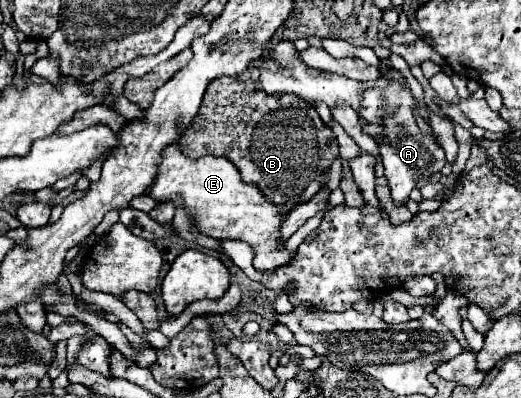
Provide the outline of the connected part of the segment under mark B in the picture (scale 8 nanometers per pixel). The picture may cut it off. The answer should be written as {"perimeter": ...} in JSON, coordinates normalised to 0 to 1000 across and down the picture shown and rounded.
{"perimeter":[[[472,173],[468,183],[449,193],[411,198],[395,224],[395,239],[372,314],[353,334],[345,354],[345,374],[372,399],[388,389],[434,394],[438,405],[453,415],[464,455],[488,460],[522,515],[541,525],[541,540],[545,540],[560,530],[564,520],[595,505],[618,475],[622,440],[630,435],[630,420],[649,389],[649,354],[641,334],[618,309],[607,274],[587,264],[587,254],[572,254],[572,244],[503,239],[495,234],[495,224],[488,229],[484,198],[488,198],[484,173]]]}

